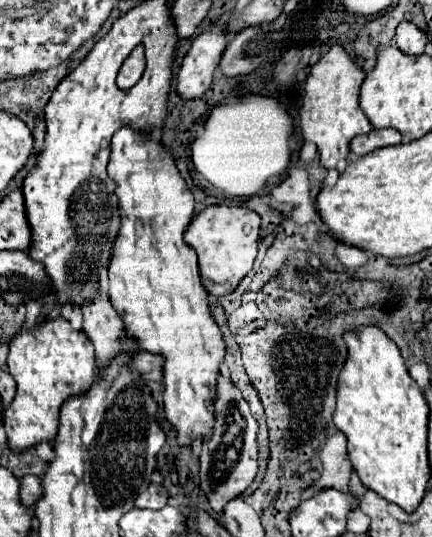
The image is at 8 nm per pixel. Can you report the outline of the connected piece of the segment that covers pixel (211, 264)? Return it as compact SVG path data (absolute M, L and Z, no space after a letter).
M211 205L195 215L189 229L185 231L185 241L199 255L201 279L211 295L221 297L231 293L241 283L241 279L251 271L259 247L259 225L259 213L249 207Z

